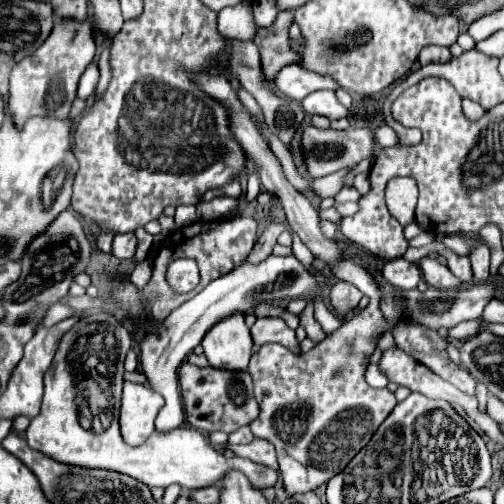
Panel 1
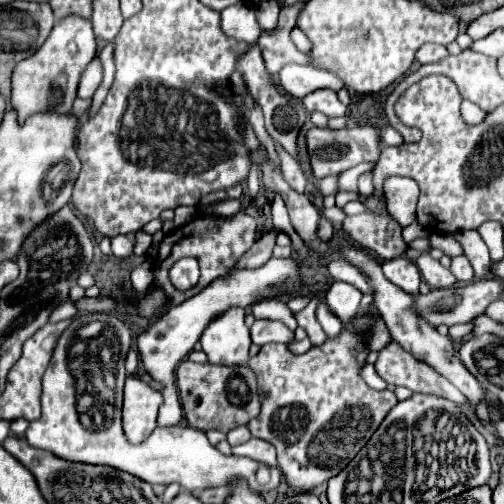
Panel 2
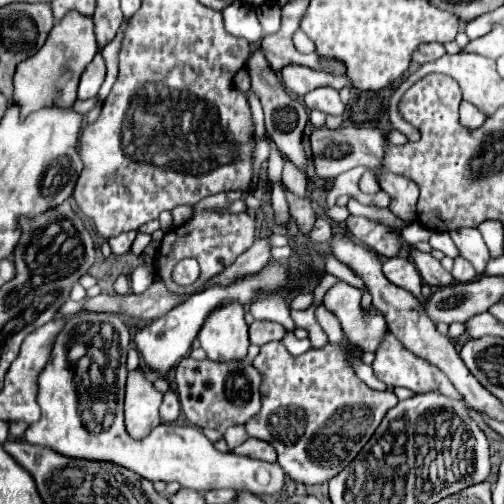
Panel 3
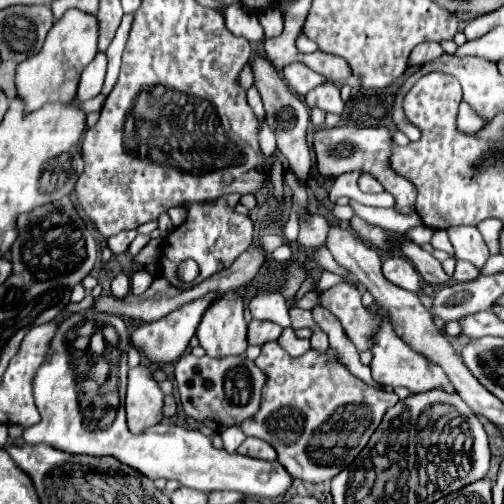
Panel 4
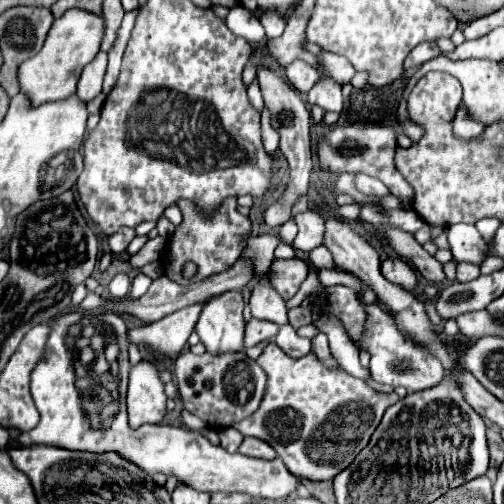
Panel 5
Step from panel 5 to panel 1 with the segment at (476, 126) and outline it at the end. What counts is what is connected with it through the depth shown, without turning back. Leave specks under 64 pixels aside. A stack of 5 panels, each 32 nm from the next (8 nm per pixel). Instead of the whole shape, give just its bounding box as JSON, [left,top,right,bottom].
[462,100,484,122]

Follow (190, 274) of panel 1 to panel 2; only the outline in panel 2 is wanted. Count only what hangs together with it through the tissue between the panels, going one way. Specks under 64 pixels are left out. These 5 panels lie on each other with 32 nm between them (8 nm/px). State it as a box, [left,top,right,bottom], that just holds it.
[170,258,199,290]

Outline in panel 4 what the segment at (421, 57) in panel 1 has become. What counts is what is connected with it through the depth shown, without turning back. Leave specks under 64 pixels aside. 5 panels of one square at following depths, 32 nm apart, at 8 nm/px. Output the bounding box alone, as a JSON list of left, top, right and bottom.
[408,42,444,68]

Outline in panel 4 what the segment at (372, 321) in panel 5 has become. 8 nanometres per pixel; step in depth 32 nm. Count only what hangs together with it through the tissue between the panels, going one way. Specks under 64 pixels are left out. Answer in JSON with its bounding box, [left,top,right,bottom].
[370,308,452,392]

